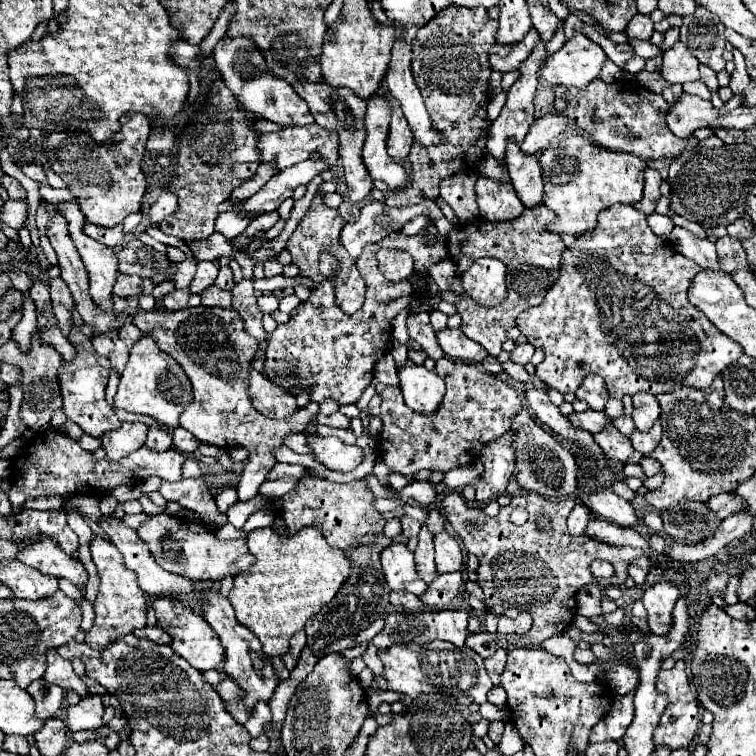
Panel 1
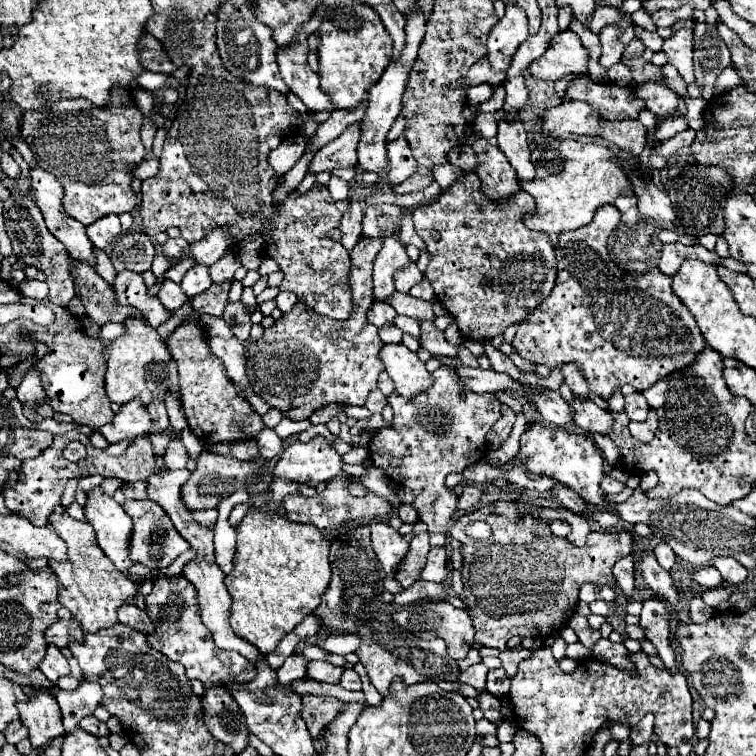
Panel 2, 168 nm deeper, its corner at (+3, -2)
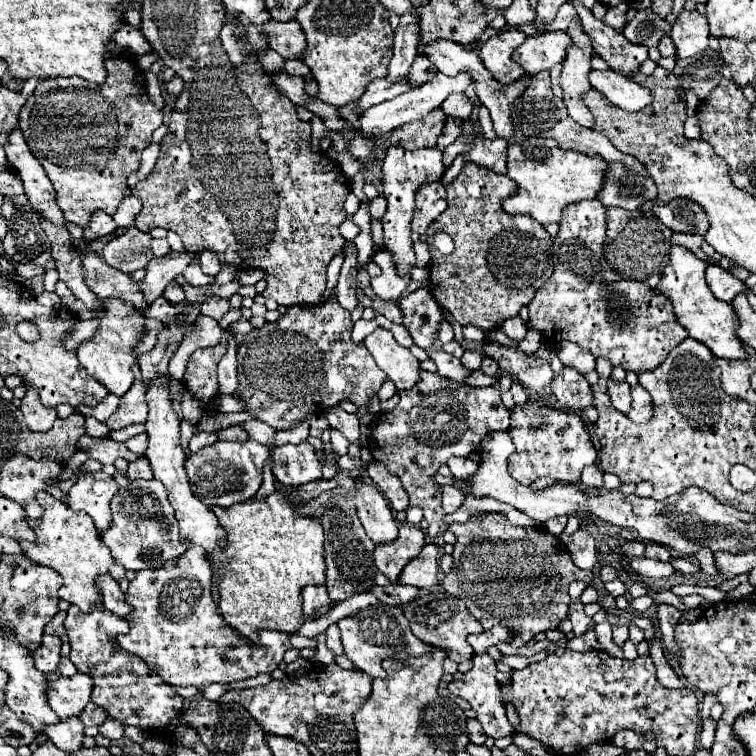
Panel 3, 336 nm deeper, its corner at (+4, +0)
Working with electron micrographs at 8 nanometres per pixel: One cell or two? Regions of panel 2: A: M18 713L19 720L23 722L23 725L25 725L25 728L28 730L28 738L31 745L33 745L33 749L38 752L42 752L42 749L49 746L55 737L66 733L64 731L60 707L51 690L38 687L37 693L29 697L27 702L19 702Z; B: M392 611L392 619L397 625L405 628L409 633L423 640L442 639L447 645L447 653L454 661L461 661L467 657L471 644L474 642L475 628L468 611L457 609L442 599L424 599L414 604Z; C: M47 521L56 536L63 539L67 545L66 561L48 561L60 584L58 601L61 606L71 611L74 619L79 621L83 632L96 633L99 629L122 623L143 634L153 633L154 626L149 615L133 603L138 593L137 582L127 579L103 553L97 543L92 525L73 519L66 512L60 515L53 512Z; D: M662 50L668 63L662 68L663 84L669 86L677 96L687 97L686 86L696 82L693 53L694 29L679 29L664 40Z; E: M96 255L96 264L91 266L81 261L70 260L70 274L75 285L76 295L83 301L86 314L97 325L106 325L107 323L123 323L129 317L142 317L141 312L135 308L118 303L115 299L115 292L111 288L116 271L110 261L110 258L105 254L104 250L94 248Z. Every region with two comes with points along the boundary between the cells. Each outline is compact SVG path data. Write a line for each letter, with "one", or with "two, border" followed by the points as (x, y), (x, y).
A: one
B: one
C: two, border (132, 602), (126, 602), (117, 611), (118, 622)
D: two, border (668, 63), (676, 69), (687, 84)
E: two, border (94, 266), (94, 270), (110, 284)

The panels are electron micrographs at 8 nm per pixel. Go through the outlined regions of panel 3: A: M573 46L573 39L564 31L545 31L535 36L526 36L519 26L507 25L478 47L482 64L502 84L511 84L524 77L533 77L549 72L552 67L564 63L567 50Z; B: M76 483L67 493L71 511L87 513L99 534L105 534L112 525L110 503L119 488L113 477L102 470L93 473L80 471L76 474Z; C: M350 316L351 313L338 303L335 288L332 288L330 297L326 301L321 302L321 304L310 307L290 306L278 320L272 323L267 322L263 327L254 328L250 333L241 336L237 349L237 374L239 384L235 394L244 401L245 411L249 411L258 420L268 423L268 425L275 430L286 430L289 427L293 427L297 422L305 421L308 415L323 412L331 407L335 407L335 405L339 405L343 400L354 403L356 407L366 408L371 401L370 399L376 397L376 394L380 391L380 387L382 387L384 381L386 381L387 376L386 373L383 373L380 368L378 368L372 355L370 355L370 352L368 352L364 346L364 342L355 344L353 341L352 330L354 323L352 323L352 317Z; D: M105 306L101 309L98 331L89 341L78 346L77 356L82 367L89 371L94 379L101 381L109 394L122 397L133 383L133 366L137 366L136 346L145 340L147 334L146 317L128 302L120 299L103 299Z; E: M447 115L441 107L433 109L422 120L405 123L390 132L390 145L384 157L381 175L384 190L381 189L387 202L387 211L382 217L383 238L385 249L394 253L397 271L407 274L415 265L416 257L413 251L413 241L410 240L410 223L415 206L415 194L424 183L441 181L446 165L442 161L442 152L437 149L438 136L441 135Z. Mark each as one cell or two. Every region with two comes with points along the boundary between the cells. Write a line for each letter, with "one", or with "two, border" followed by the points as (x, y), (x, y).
A: two, border (527, 36), (511, 56), (526, 75)
B: one
C: one
D: one
E: two, border (391, 144), (402, 146), (410, 151), (417, 148), (436, 148)

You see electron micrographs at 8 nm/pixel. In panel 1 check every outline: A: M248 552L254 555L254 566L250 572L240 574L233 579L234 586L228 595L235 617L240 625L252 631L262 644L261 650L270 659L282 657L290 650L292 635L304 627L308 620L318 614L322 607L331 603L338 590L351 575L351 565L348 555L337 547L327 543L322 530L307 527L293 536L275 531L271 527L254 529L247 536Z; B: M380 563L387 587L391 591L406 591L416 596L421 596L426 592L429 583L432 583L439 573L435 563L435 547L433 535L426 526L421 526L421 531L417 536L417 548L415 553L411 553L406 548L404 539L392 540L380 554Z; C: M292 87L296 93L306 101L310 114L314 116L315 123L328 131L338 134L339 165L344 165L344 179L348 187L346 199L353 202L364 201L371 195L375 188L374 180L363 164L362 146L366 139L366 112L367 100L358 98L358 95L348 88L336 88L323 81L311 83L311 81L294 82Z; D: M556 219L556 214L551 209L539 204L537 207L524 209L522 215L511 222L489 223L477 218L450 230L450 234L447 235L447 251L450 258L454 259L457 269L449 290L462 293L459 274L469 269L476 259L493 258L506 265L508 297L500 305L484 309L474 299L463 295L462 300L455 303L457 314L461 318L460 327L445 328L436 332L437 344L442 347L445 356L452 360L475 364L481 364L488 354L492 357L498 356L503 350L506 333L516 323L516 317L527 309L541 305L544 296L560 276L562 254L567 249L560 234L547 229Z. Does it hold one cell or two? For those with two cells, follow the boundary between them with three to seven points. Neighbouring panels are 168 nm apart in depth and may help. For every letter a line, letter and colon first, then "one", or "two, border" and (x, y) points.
A: one
B: two, border (413, 553), (415, 570), (427, 584)
C: one
D: two, border (458, 328), (475, 340), (488, 353)

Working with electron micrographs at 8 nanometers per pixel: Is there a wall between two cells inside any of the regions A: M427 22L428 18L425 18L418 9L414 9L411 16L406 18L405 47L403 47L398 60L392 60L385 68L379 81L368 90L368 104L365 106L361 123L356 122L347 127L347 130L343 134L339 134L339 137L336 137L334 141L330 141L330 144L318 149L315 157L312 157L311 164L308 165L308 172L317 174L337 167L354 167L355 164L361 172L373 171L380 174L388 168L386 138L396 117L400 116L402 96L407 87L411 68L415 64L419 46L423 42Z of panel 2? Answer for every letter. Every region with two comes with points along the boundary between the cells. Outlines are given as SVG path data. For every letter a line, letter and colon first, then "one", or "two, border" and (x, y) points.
A: two, border (361, 123), (359, 140), (354, 156), (356, 163)

